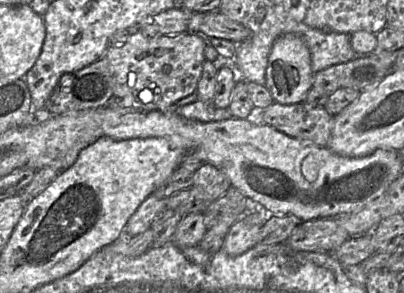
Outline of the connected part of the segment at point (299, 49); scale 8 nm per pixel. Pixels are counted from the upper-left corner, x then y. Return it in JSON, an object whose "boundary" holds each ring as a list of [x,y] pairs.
{"boundary":[[[294,33],[279,36],[273,43],[266,67],[265,87],[274,102],[290,105],[305,101],[313,86],[313,76],[310,52],[303,39]]]}

